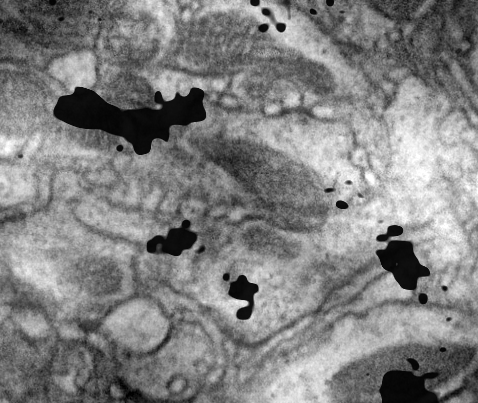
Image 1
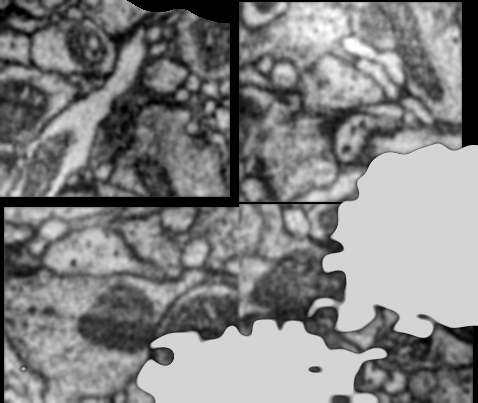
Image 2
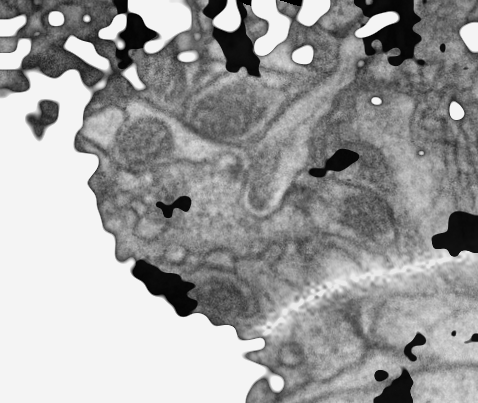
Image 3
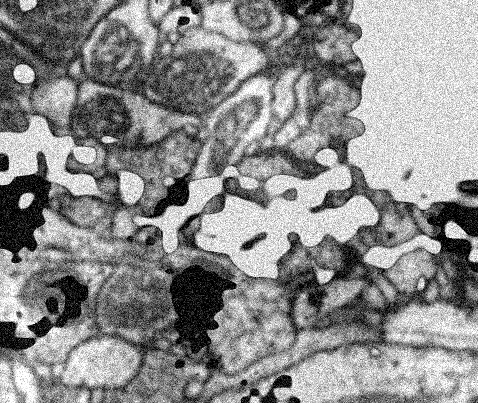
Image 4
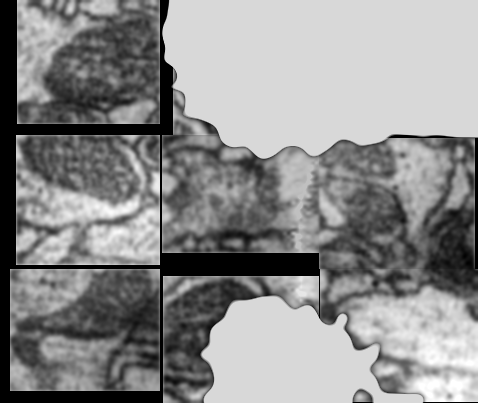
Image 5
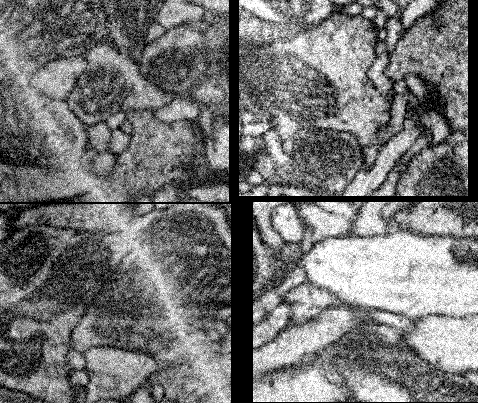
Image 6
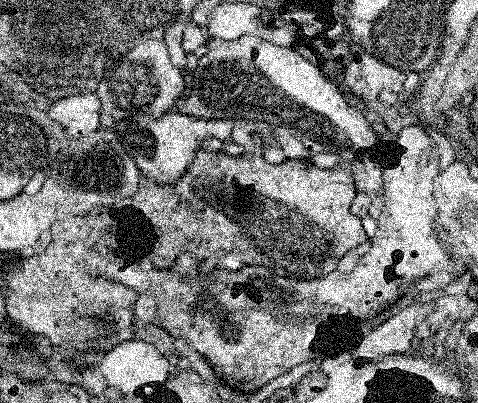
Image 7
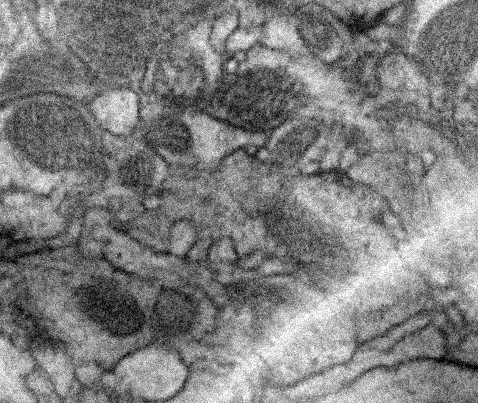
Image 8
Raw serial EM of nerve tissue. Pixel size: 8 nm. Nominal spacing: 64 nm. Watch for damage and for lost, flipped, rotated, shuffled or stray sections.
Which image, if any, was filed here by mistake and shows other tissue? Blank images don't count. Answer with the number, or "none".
none

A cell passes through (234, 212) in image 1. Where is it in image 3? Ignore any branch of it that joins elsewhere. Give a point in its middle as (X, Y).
(291, 267)

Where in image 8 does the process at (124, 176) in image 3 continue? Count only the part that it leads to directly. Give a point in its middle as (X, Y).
(111, 144)

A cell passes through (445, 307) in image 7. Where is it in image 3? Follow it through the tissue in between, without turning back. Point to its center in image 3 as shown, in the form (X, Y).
(375, 150)

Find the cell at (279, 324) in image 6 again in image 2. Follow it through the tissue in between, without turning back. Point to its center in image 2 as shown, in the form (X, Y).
(253, 188)

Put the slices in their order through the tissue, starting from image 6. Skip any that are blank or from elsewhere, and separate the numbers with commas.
6, 5, 3, 2, 4, 8, 1, 7

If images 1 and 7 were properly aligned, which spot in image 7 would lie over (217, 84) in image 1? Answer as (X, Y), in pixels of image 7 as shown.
(219, 131)

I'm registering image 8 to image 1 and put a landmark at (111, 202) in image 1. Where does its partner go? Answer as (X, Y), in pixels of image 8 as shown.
(140, 245)

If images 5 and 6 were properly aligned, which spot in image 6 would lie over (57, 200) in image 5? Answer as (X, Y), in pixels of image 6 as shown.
(4, 177)

